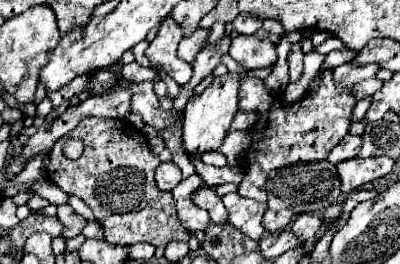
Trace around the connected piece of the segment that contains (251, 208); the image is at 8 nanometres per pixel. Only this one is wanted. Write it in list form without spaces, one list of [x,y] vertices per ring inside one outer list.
[[[236,192],[226,194],[222,202],[228,210],[228,222],[234,224],[242,234],[246,234],[256,242],[264,236],[264,228],[262,228],[262,216],[266,210],[264,202],[242,198]]]

